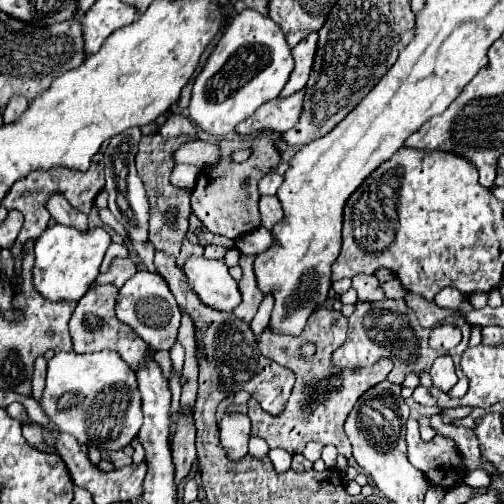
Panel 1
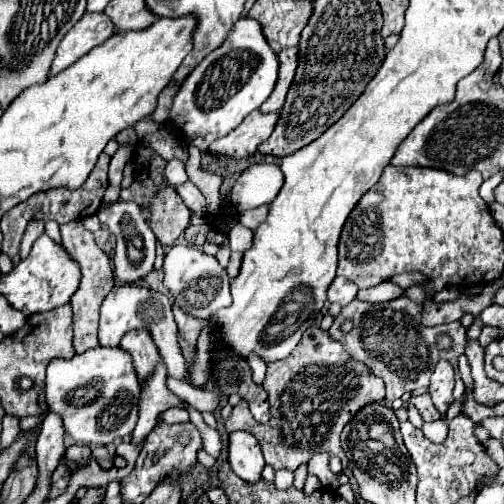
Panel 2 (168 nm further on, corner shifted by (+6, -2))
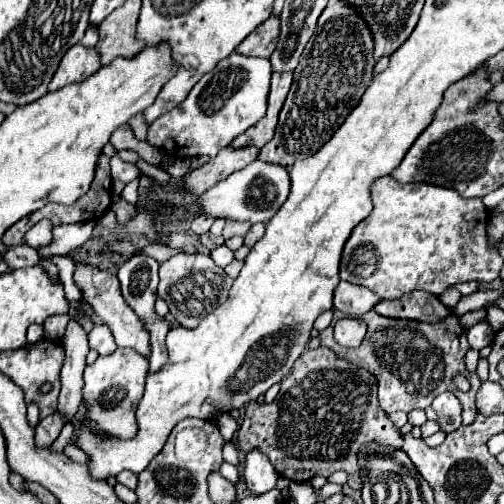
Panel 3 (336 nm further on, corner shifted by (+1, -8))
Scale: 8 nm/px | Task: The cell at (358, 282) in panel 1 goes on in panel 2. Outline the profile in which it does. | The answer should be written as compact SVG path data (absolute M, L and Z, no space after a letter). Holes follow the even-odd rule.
M384 282L384 284L378 284L378 286L374 286L374 288L360 290L360 292L358 292L358 298L371 304L385 304L386 302L390 302L390 300L396 300L396 298L404 296L404 294L406 294L406 290L400 288L398 284L394 284L394 282Z

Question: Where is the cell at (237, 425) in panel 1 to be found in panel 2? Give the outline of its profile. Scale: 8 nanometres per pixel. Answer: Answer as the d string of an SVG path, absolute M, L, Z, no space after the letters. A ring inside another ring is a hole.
M244 430L230 434L228 462L232 470L238 474L238 478L242 478L248 484L260 482L262 470L266 466L258 440Z

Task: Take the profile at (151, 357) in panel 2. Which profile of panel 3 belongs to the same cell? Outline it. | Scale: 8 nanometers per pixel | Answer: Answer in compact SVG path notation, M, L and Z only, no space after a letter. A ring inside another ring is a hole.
M77 262L75 268L75 284L85 292L85 302L95 310L95 314L111 328L115 342L119 348L133 348L141 356L149 358L151 356L151 342L149 342L149 332L145 330L143 320L129 308L129 304L123 300L121 290L119 290L119 280L109 274L107 270L101 270L97 266L93 268L81 268L81 262Z

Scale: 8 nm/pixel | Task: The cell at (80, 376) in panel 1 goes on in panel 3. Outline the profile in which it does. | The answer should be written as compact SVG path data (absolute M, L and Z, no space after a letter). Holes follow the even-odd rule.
M117 348L109 356L99 356L93 364L85 366L83 372L83 400L87 408L89 424L107 438L131 440L137 434L135 410L137 402L143 396L145 376L147 376L149 360L129 348Z

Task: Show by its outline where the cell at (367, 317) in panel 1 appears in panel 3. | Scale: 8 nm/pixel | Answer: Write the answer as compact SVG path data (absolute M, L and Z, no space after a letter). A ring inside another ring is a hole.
M367 312L363 320L367 322L367 336L361 342L359 348L343 348L333 338L333 324L343 318L341 314L335 314L329 328L325 328L319 338L321 344L337 352L337 356L349 360L351 364L357 364L365 370L369 370L379 380L379 402L385 412L411 412L413 408L427 408L433 402L433 396L453 390L455 396L461 400L463 406L463 420L469 424L473 422L473 414L477 414L475 408L475 394L479 388L479 378L475 374L469 374L465 368L465 354L469 350L465 328L459 324L457 316L447 316L439 322L427 324L419 320L403 320L403 318L387 318L379 316L377 312ZM455 374L463 374L471 382L469 392L461 392L455 386Z

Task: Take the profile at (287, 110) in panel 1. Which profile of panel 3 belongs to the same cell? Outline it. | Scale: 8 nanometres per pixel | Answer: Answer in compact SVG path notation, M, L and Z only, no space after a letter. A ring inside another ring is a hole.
M225 146L215 158L211 158L205 166L191 170L185 176L185 188L193 194L201 194L207 188L213 188L217 182L225 180L229 174L245 168L253 160L257 160L259 148L245 146L245 148L231 148Z

